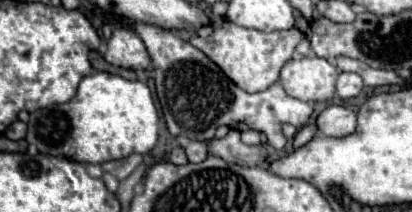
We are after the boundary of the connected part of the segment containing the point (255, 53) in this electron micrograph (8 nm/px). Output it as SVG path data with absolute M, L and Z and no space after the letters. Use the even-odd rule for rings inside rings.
M226 18L216 20L214 32L208 38L192 36L190 44L194 44L198 50L202 50L214 64L220 66L220 70L242 90L246 92L262 92L274 82L278 82L280 68L294 56L296 44L302 40L302 34L298 28L284 30L284 32L260 32L250 30L232 24Z

